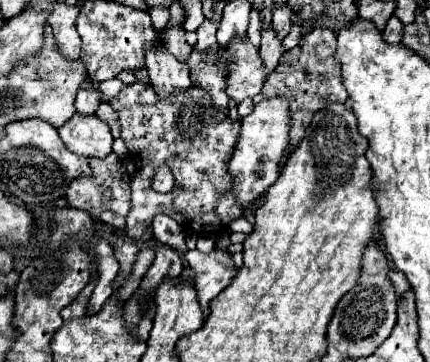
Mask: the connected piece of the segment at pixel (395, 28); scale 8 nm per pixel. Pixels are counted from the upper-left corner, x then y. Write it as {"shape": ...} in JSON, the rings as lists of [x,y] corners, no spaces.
{"shape":[[[390,17],[386,29],[382,31],[382,39],[386,39],[386,43],[392,43],[392,45],[398,45],[400,39],[402,39],[402,23],[398,17]]]}

